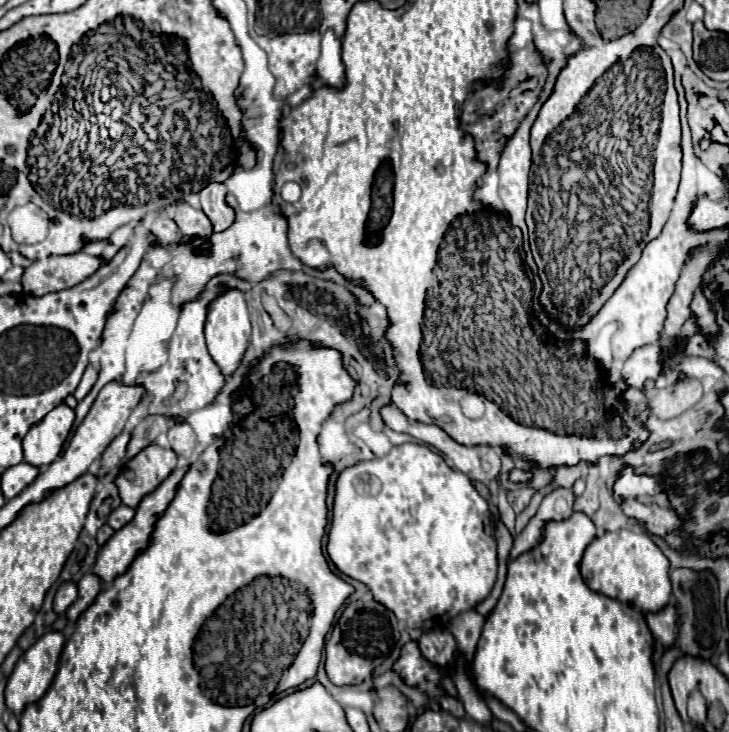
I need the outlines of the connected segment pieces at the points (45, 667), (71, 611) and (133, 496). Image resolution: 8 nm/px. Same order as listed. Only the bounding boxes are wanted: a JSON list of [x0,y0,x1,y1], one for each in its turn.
[[5,631,65,715],[67,573,101,621],[117,445,177,509]]

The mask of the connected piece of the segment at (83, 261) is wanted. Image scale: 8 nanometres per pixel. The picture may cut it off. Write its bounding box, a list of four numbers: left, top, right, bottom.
[21,251,105,297]

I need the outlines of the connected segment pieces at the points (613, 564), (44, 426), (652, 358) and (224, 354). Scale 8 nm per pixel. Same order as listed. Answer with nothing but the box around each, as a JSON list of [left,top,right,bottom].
[[581,529,671,611],[23,403,75,467],[623,344,662,389],[205,291,251,377]]

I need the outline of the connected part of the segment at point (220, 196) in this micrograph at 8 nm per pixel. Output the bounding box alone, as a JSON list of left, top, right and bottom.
[199,183,235,233]

